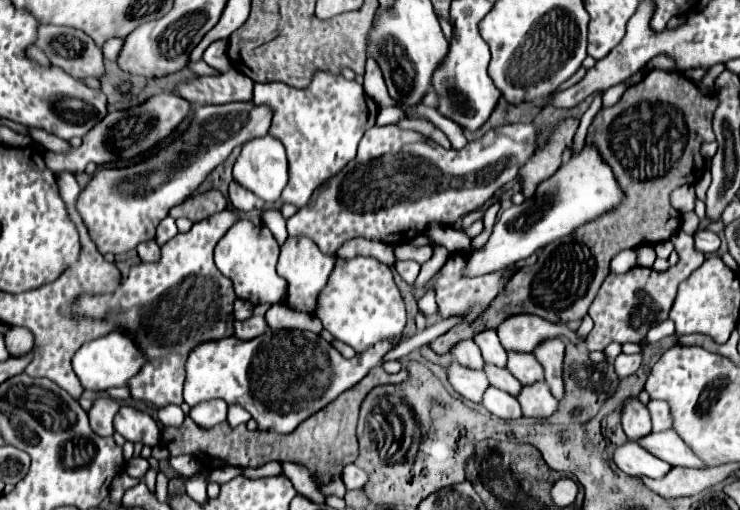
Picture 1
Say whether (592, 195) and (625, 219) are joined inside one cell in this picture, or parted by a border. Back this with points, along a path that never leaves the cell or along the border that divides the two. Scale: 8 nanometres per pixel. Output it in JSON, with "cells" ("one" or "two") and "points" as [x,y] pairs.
{"cells":"two","points":[[586,225],[597,221],[598,218],[605,217],[606,214],[621,209],[621,205],[625,203],[625,190],[622,190],[621,183],[618,180]]}

